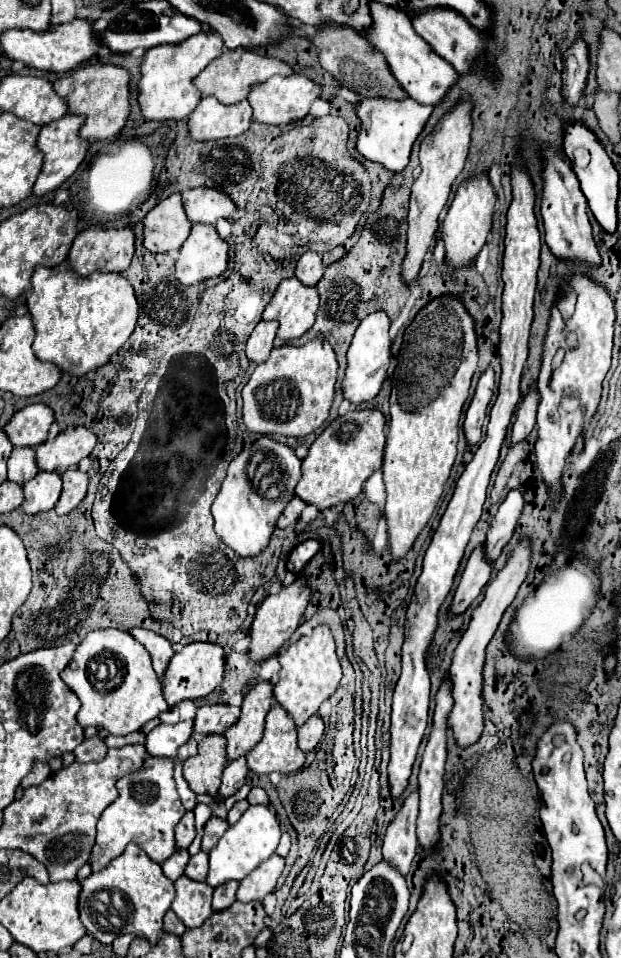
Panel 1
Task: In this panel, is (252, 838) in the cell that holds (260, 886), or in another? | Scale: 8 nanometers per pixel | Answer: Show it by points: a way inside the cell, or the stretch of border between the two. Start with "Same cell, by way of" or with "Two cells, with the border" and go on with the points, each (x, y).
Two cells, with the border (239, 882), (243, 878), (248, 877), (253, 870), (256, 870), (257, 866), (261, 865), (261, 862), (264, 862), (275, 853)

